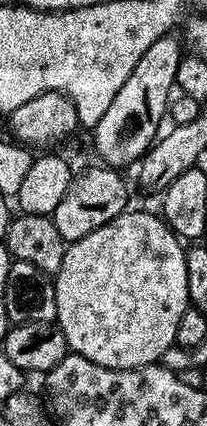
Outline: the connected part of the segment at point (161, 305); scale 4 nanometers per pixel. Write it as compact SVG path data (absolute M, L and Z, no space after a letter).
M129 208L123 214L119 214L114 220L102 224L90 236L82 236L77 242L71 243L62 260L62 268L54 276L56 284L56 322L60 331L66 336L68 349L71 353L86 356L94 364L102 368L114 368L115 370L133 370L139 366L150 366L161 361L160 358L168 349L176 346L176 333L178 332L178 320L190 308L188 293L186 292L186 246L181 239L165 224L159 213L147 214L144 210Z

